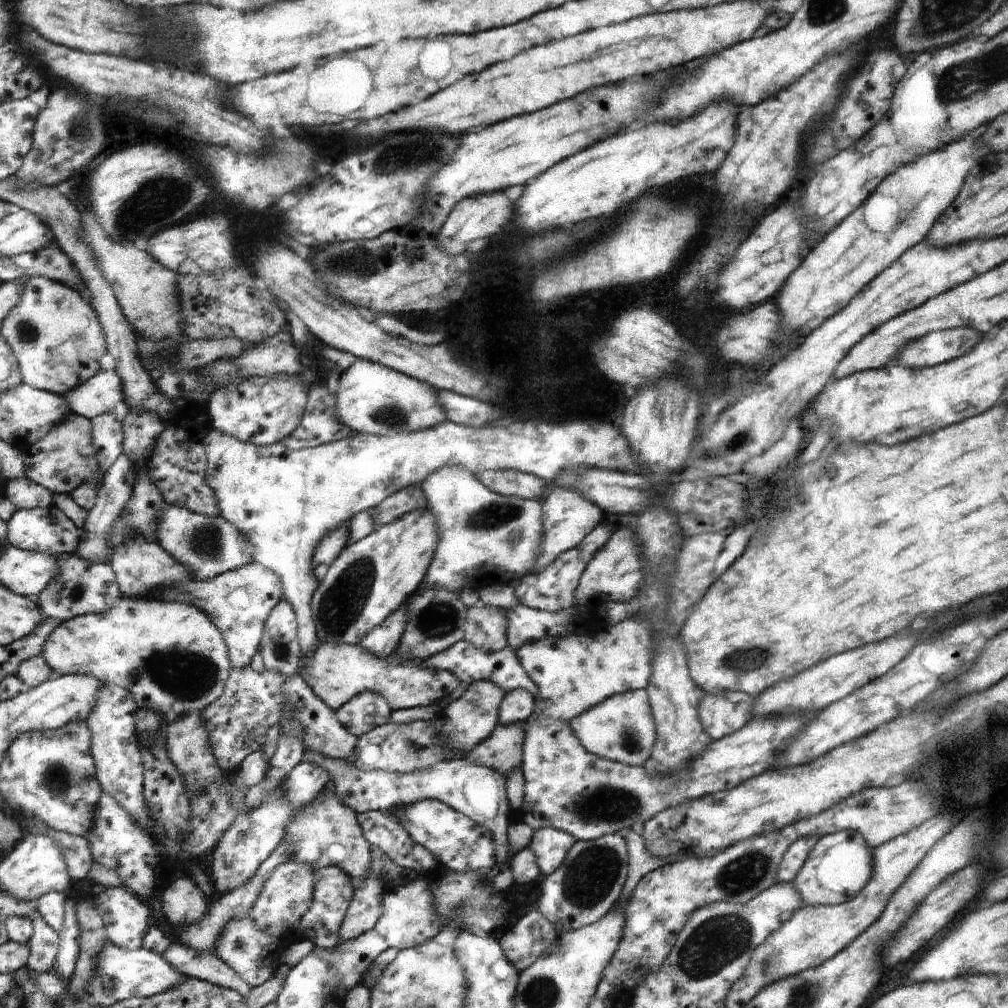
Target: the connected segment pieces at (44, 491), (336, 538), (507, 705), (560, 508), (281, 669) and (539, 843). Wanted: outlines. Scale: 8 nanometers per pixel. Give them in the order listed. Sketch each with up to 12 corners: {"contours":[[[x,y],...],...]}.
{"contours":[[[24,477],[6,483],[17,510],[47,507],[53,493]],[[350,522],[331,530],[311,558],[318,582],[346,548]],[[508,691],[499,706],[499,724],[526,722],[535,698]],[[570,487],[542,500],[537,566],[582,544],[604,520],[600,506]],[[292,605],[268,615],[259,651],[266,669],[297,674],[302,656]],[[566,831],[533,832],[527,849],[547,877],[576,841]]]}

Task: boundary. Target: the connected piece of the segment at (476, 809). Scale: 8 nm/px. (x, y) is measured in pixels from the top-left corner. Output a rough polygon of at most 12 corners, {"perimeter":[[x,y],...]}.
{"perimeter":[[318,753],[358,814],[424,799],[491,831],[496,866],[514,856],[506,777],[466,758],[402,774]]}

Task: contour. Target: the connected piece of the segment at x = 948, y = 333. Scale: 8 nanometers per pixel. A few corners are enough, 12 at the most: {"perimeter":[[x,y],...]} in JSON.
{"perimeter":[[934,331],[902,348],[898,363],[933,367],[968,354],[982,334]]}

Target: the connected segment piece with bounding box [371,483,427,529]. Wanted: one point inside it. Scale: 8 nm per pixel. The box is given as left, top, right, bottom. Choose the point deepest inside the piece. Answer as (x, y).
(404, 501)

